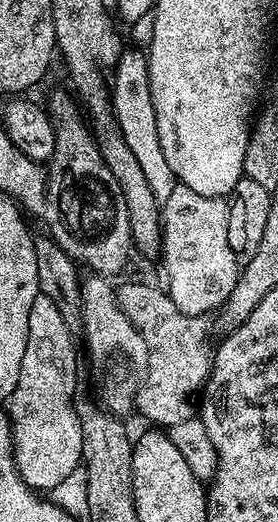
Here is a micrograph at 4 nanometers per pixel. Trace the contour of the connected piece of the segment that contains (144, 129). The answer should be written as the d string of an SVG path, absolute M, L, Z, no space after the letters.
M125 50L121 54L114 68L110 94L118 128L130 145L134 157L138 157L138 165L142 165L142 173L146 173L146 181L151 191L156 195L157 200L163 201L166 197L170 197L170 193L178 185L178 180L172 174L170 165L166 165L166 157L162 157L162 145L158 141L158 125L154 121L154 101L151 100L150 95L148 57L143 50Z

